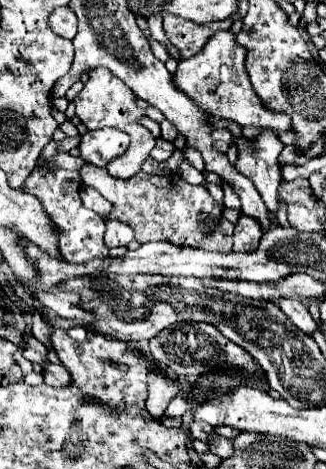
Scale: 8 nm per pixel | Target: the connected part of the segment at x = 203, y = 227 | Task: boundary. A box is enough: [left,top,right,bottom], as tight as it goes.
[81,165,233,253]

